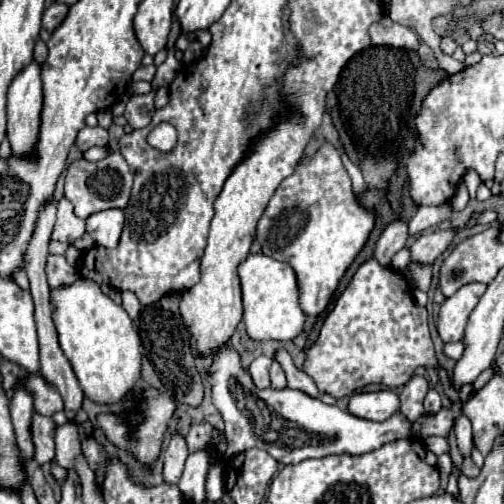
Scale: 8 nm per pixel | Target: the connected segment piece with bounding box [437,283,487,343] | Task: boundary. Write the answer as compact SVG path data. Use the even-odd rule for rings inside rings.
M467 283L453 297L445 299L437 319L437 331L445 343L461 341L467 319L475 305L479 303L485 289L487 289L485 283Z

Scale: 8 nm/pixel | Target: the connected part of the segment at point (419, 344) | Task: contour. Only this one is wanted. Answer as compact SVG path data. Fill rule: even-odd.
M371 258L357 269L351 283L339 297L335 309L325 319L319 339L305 353L303 371L319 385L321 393L329 393L339 399L351 395L355 389L365 387L369 383L385 385L389 389L403 387L417 367L437 367L435 349L427 327L427 309L417 307L411 297L407 279L401 273L391 267L383 269L375 258Z

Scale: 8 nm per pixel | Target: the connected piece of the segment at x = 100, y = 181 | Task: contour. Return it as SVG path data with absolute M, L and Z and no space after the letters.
M111 153L103 161L91 163L87 159L79 159L67 167L65 175L65 199L69 199L75 207L75 215L87 219L89 215L105 209L123 209L129 201L133 175L129 171L127 161L121 153Z

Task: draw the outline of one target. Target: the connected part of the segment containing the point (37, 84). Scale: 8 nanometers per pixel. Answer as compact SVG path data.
M31 61L23 67L11 81L7 91L7 137L11 141L13 155L31 155L37 143L39 123L41 123L41 107L43 107L43 93L41 93L41 67L39 63Z

